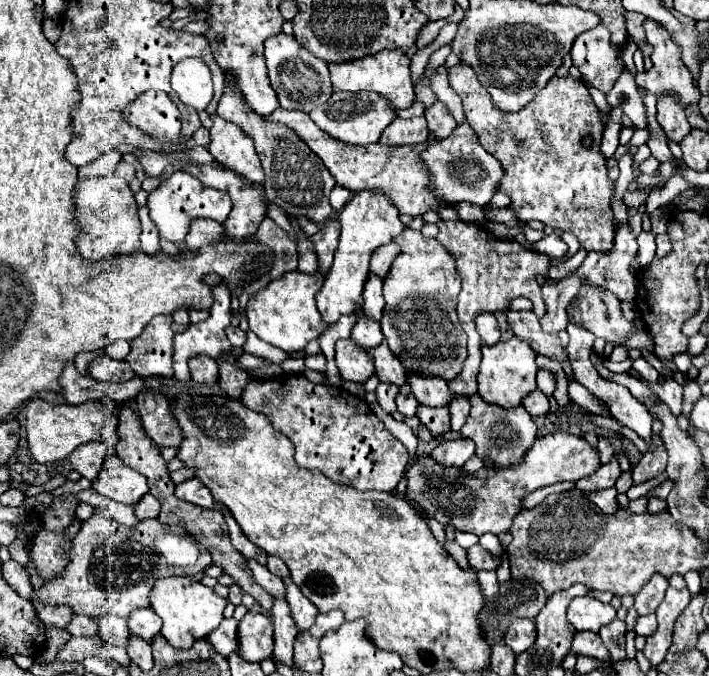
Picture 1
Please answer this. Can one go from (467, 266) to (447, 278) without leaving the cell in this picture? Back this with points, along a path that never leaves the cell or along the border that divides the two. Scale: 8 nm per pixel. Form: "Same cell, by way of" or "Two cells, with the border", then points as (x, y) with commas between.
Two cells, with the border (436, 238), (454, 256), (456, 269), (461, 279), (461, 291), (457, 298), (456, 313), (458, 321), (462, 326), (462, 331), (467, 335), (467, 356)

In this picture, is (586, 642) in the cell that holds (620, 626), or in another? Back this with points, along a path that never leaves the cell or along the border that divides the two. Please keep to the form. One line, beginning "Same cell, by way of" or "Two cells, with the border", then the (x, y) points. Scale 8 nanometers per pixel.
Two cells, with the border (599, 633), (600, 637), (602, 638), (602, 641), (604, 642), (604, 645), (608, 648), (608, 651), (610, 652), (610, 662)

